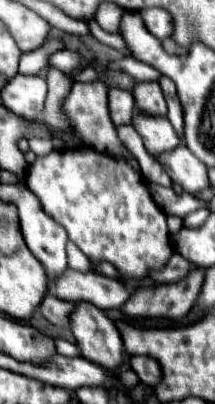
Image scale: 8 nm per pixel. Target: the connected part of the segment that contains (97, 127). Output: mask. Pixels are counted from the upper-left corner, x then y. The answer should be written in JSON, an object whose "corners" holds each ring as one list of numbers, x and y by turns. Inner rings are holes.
{"corners":[[101,79,89,81,89,83,73,83,71,93,65,99,65,113,69,115,73,127,77,129,79,137,83,139,83,143,87,147,93,147,93,151,109,151,109,155,129,155,129,159,133,159,133,167,137,167,137,171,139,171,137,159,131,155,131,151,127,151,123,147,123,143,117,137,117,127,113,125,113,121,109,117,107,91,109,91,109,87]]}

